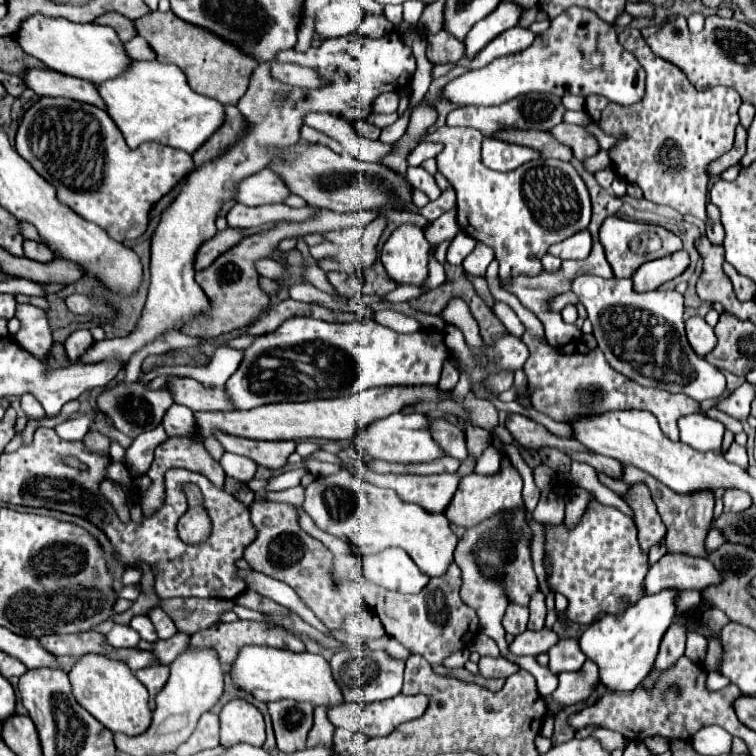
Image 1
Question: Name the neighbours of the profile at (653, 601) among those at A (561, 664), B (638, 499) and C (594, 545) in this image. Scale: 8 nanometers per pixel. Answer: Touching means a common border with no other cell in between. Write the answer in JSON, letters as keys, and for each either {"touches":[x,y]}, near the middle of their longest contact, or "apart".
{"A":{"touches":[581,649]},"B":"apart","C":{"touches":[625,608]}}

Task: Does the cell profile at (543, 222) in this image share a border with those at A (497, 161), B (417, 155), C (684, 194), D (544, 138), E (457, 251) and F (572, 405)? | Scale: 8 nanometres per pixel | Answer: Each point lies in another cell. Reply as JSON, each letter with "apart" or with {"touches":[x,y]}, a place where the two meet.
{"A":{"touches":[500,170]},"B":{"touches":[437,142]},"C":"apart","D":{"touches":[556,159]},"E":{"touches":[469,235]},"F":{"touches":[498,268]}}

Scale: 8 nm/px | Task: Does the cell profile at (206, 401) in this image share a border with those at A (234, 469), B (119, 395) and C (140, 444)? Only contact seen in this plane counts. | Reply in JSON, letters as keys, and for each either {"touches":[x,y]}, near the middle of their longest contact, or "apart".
{"A":"apart","B":{"touches":[170,393]},"C":"apart"}

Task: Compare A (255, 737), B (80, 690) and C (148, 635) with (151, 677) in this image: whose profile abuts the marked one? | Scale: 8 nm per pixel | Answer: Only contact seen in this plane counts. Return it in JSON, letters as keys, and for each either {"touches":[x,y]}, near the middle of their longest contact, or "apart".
{"A":"apart","B":{"touches":[145,688]},"C":"apart"}

